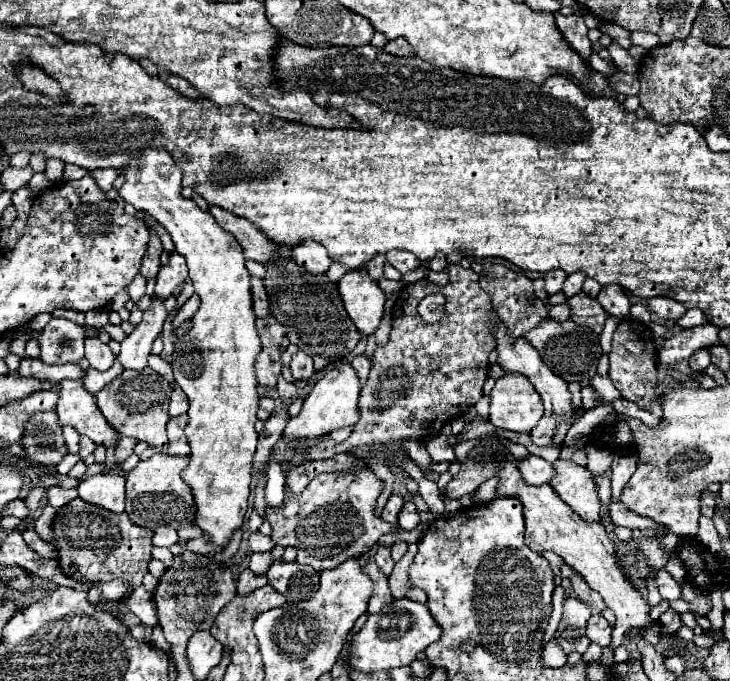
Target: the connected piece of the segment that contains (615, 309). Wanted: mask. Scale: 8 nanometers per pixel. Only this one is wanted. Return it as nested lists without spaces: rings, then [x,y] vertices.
[[[605,285],[601,289],[601,293],[597,295],[597,301],[613,317],[627,317],[629,315],[631,303],[629,303],[629,297],[625,295],[623,287],[619,287],[619,285]]]

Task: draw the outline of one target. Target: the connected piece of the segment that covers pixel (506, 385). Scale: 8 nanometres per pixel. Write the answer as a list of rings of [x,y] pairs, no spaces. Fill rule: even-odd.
[[[505,373],[491,391],[489,421],[495,427],[529,433],[543,415],[543,401],[521,373]]]

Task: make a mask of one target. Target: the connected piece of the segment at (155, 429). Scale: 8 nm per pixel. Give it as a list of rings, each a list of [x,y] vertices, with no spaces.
[[[123,371],[111,383],[107,383],[99,393],[95,393],[97,407],[109,421],[109,425],[125,437],[133,437],[151,447],[163,447],[167,443],[165,425],[169,421],[169,393],[171,385],[157,371]]]

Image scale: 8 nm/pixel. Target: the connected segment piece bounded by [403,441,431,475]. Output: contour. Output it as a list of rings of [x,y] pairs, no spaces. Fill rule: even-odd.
[[[411,441],[411,443],[403,443],[403,447],[405,447],[407,455],[417,463],[417,467],[427,475],[429,465],[431,465],[431,457],[429,457],[429,453],[425,451],[423,443],[419,443],[419,441]]]

